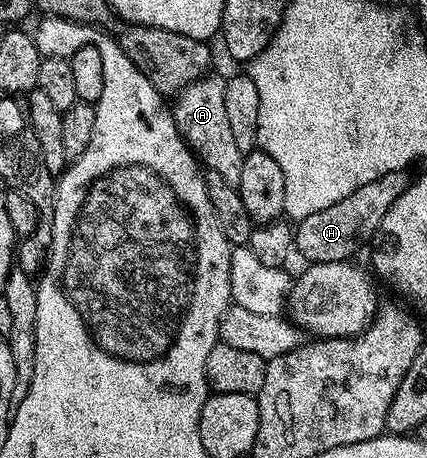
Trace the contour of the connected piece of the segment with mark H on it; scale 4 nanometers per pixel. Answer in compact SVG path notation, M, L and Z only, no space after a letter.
M406 171L381 174L381 178L373 178L361 190L353 190L349 198L341 198L341 202L333 202L329 210L317 210L317 214L309 214L309 218L298 221L294 225L293 248L304 256L304 261L312 264L321 262L337 262L338 260L351 260L354 252L362 244L372 243L375 231L380 228L385 213L401 194L405 194L409 183Z

